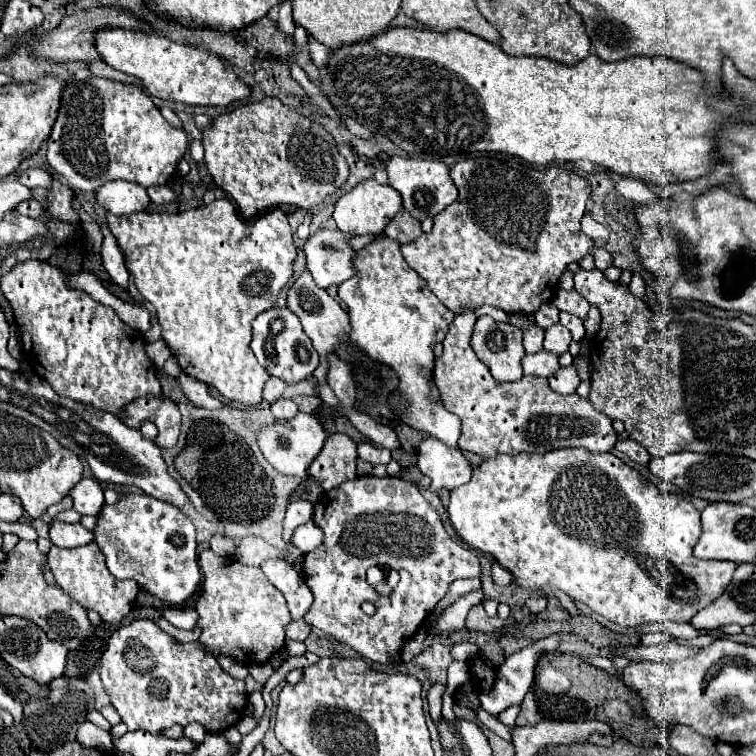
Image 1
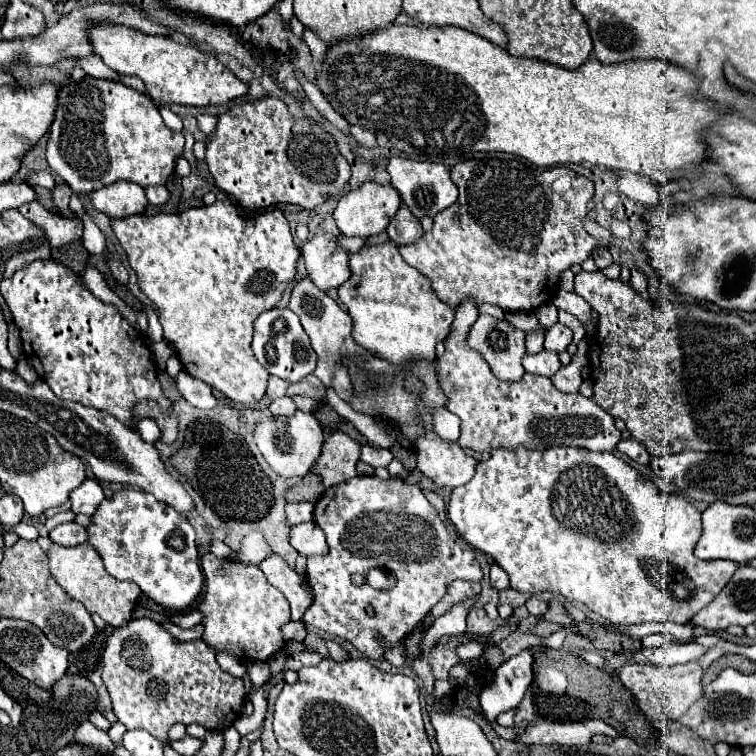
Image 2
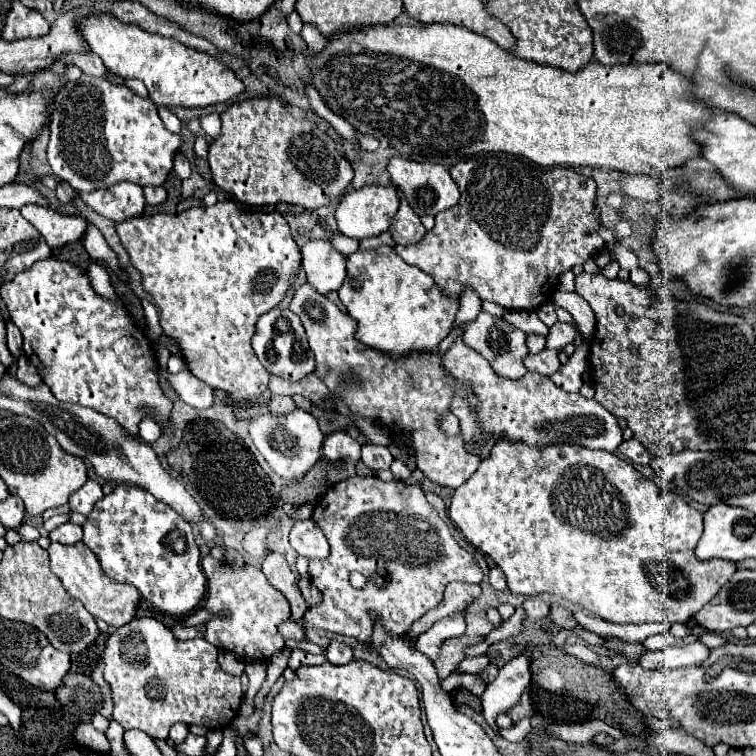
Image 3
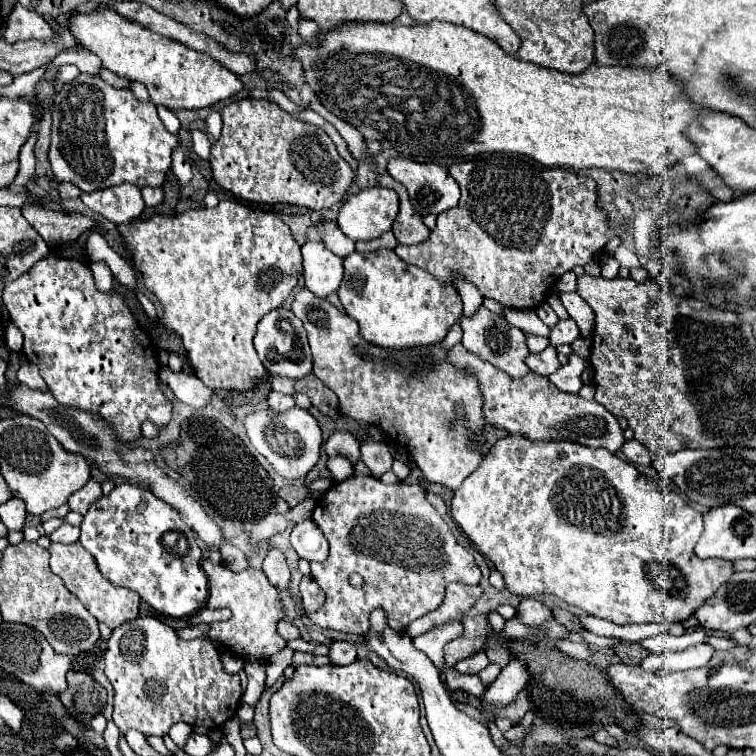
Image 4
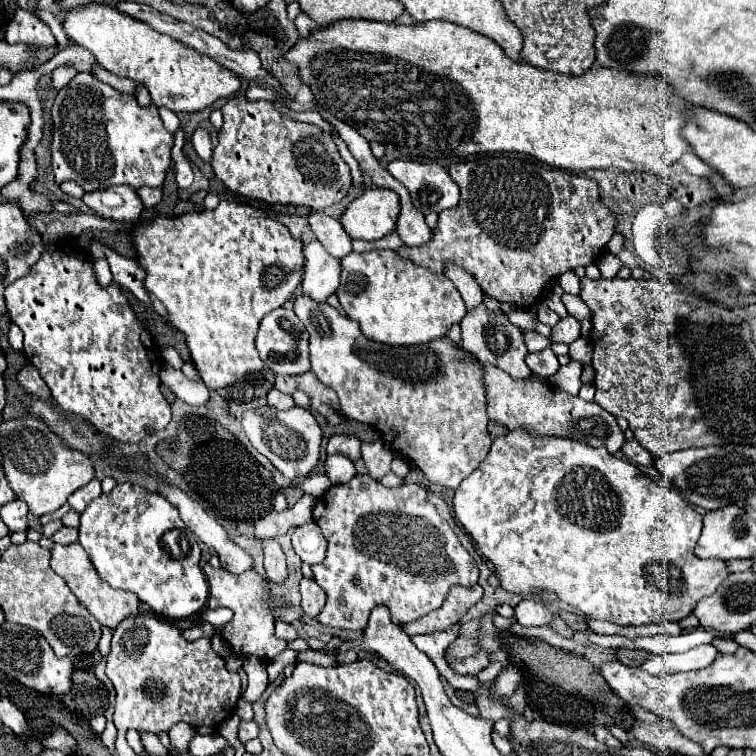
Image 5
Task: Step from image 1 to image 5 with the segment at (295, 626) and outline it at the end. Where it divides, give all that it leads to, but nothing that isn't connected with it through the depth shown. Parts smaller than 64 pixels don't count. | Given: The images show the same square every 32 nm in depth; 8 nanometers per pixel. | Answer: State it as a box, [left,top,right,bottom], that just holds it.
[276,620,298,642]

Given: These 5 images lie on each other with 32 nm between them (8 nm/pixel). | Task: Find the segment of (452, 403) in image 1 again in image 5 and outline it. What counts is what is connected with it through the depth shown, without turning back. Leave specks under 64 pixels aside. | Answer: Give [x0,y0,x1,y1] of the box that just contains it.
[444,262,626,454]

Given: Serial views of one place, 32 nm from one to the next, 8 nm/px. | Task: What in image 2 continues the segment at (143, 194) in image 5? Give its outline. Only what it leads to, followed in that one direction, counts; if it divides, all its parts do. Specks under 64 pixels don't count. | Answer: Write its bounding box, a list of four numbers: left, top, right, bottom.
[146,186,170,204]

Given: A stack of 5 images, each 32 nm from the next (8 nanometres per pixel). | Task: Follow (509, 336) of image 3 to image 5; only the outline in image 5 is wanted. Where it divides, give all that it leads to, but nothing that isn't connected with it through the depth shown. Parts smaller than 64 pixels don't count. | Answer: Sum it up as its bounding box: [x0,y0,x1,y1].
[460,304,532,380]

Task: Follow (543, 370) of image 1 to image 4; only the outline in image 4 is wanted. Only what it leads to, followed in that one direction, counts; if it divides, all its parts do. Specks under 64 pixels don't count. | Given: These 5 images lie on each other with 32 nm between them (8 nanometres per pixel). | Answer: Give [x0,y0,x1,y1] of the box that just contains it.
[526,346,560,376]

